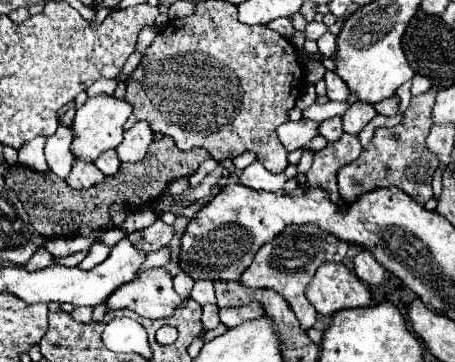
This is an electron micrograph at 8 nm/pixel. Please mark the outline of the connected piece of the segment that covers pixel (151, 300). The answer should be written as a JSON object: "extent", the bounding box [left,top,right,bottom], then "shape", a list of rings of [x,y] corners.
{"extent":[106,268,186,318],"shape":[[[146,268],[136,282],[120,286],[106,302],[108,310],[130,308],[144,318],[168,318],[186,298],[174,290],[174,276],[164,268]]]}

